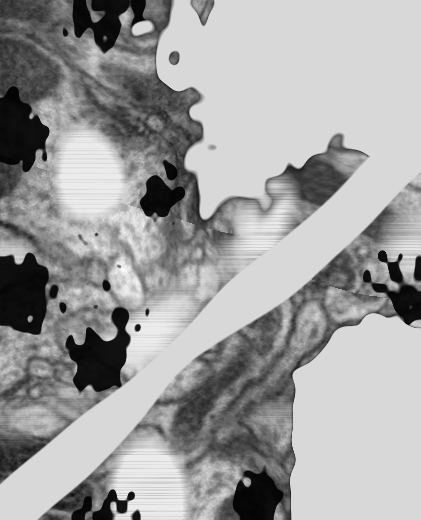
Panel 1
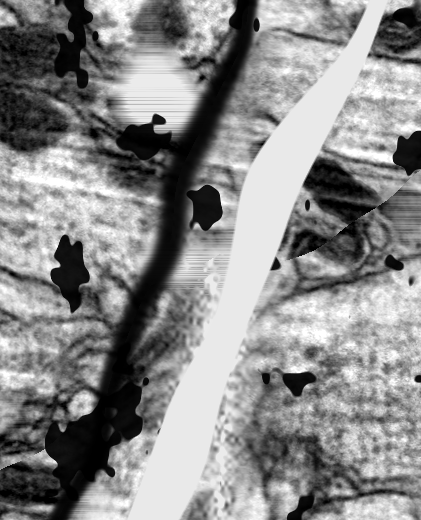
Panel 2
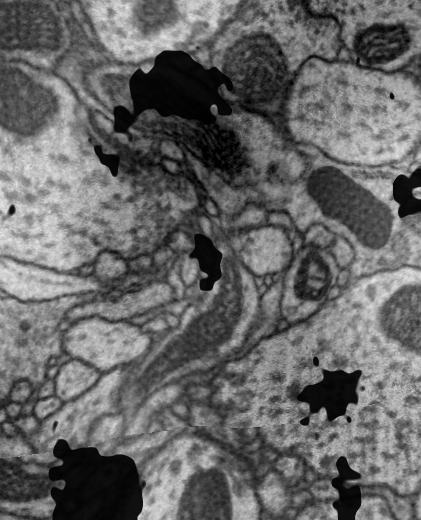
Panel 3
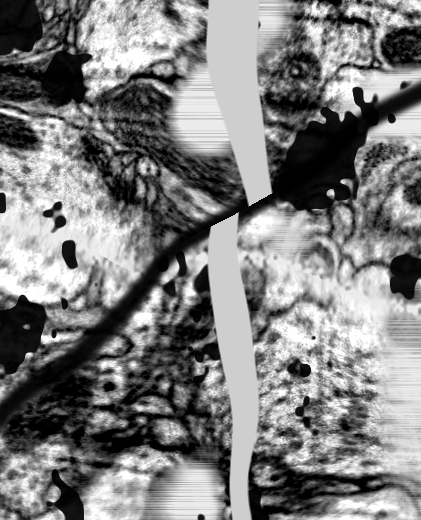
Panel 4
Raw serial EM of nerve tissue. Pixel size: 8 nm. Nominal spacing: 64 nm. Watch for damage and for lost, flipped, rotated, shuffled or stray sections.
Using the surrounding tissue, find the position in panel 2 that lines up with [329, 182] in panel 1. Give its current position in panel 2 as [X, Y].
[345, 189]

